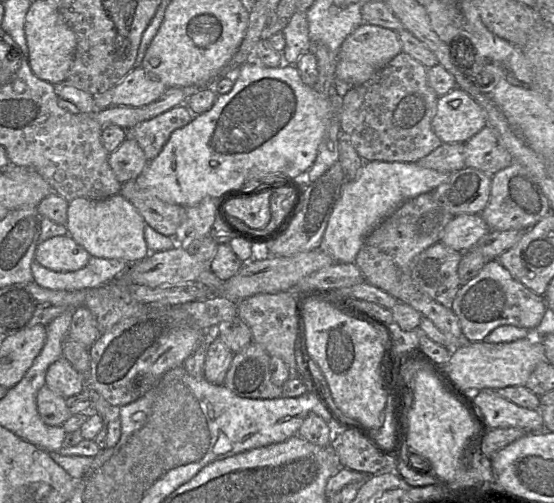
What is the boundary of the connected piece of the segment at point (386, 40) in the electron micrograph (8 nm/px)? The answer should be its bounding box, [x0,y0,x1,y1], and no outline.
[336,23,402,87]

